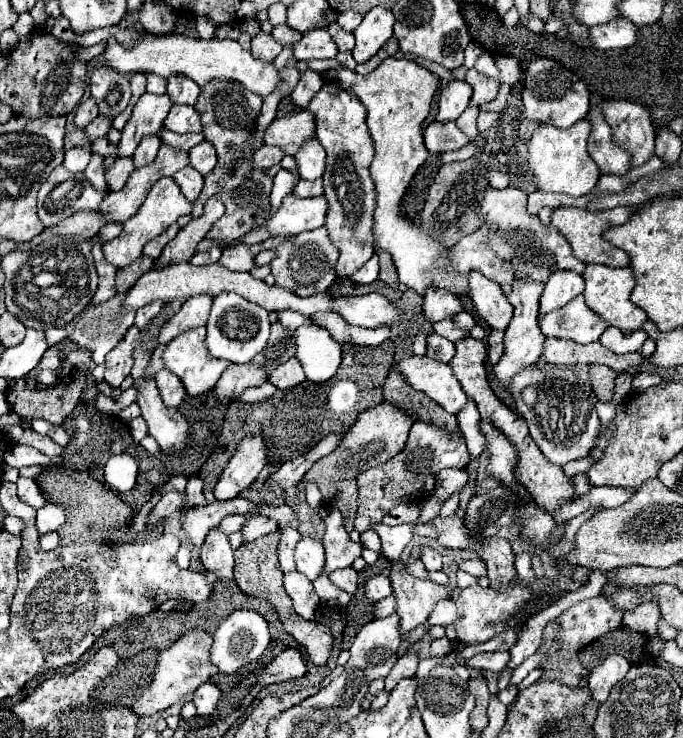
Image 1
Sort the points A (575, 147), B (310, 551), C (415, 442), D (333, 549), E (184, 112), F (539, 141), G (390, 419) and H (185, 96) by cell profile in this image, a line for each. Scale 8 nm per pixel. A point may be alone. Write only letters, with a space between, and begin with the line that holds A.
A F
B
C
D
E
G
H

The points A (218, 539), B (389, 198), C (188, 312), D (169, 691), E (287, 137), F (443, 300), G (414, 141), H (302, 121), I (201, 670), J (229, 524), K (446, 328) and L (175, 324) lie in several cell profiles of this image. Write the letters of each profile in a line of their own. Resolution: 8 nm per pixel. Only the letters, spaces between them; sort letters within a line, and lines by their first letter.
A
B G
C L
D I
E H
F
J
K

